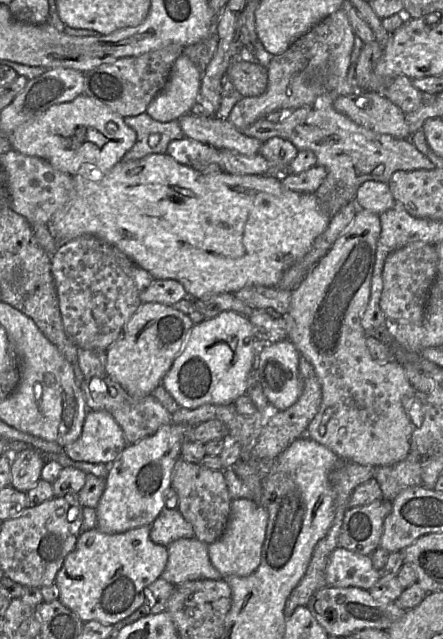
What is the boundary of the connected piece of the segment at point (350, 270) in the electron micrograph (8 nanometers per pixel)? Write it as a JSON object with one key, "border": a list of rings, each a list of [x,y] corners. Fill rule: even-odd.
{"border":[[[358,210],[346,233],[291,291],[289,309],[286,314],[281,315],[286,321],[287,339],[312,365],[322,389],[319,411],[310,423],[306,435],[333,451],[342,460],[374,468],[403,461],[409,454],[413,432],[420,424],[420,415],[418,411],[414,411],[417,390],[411,385],[404,368],[394,360],[374,360],[361,325],[370,298],[376,244],[380,234],[380,215]]]}

